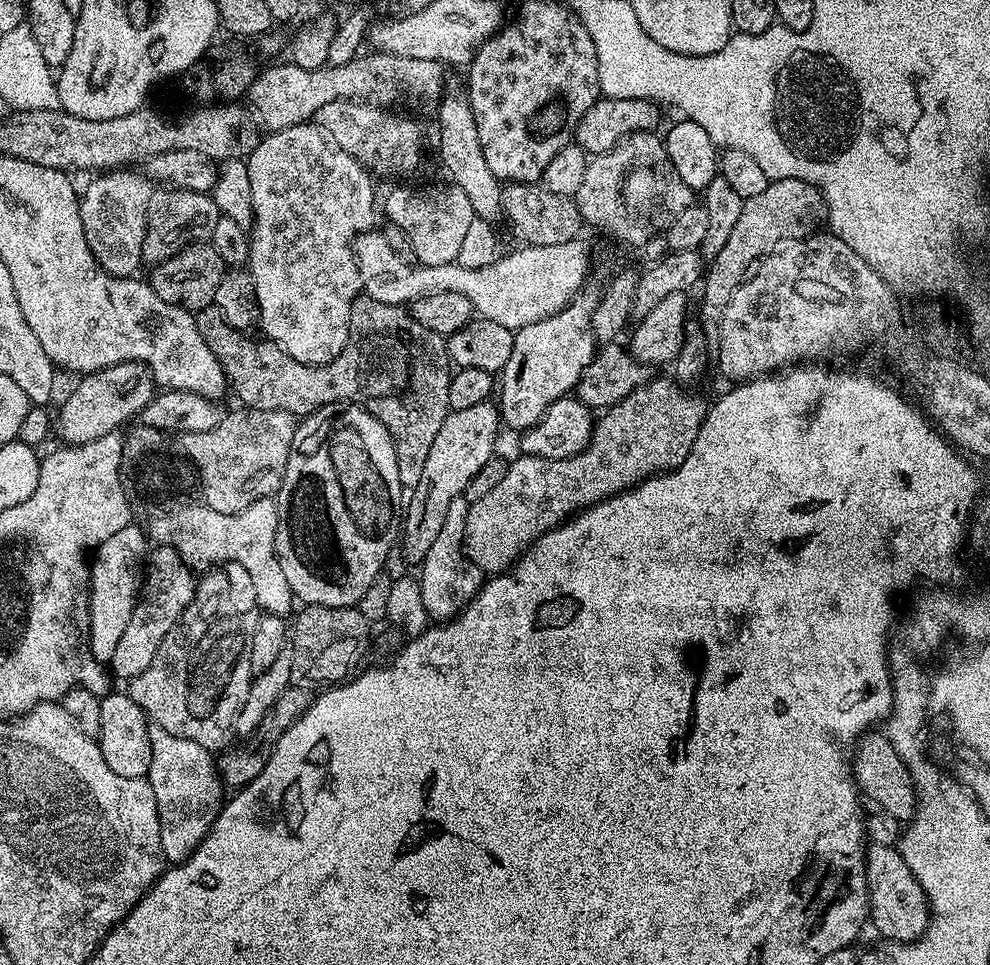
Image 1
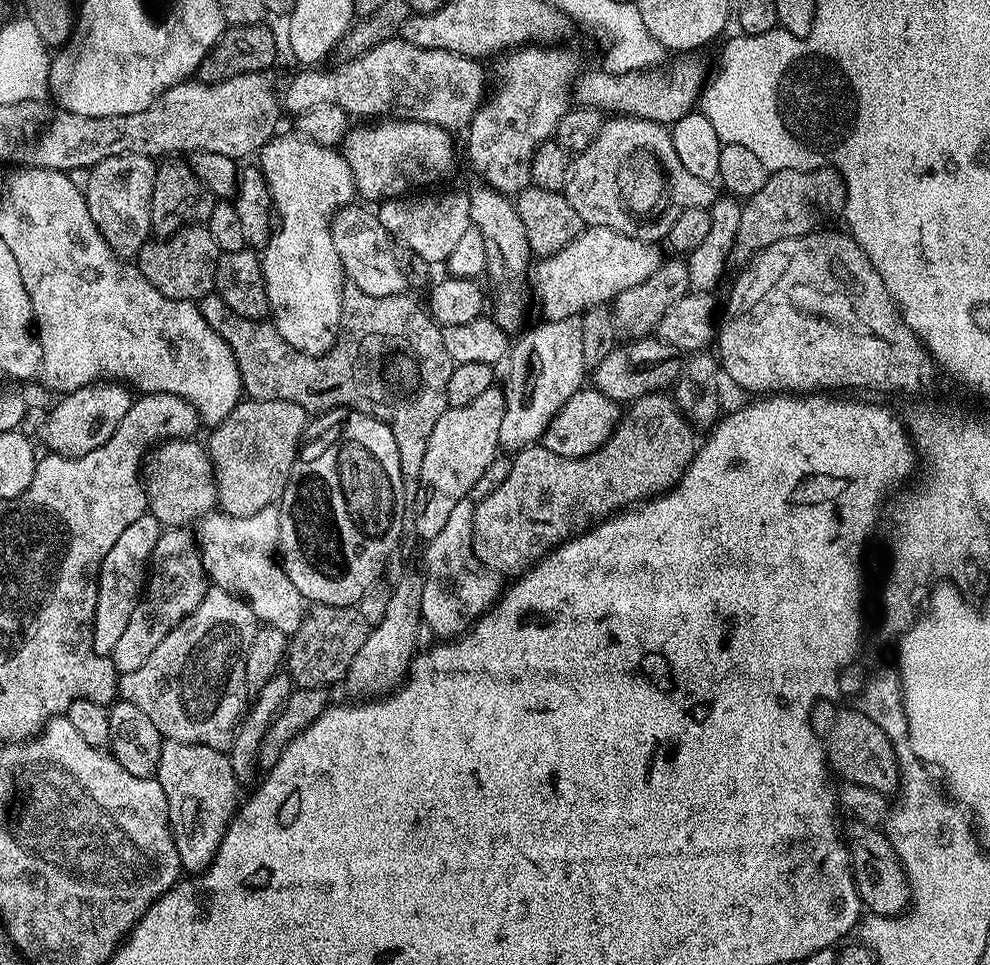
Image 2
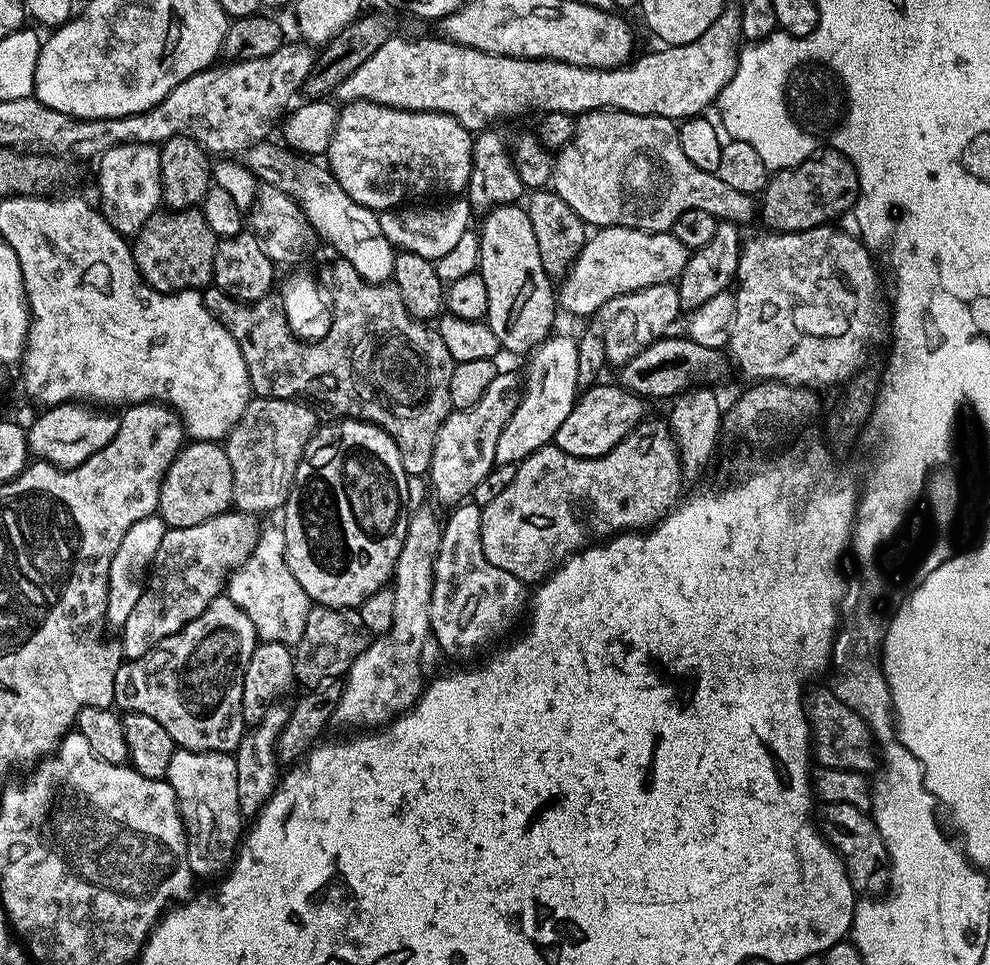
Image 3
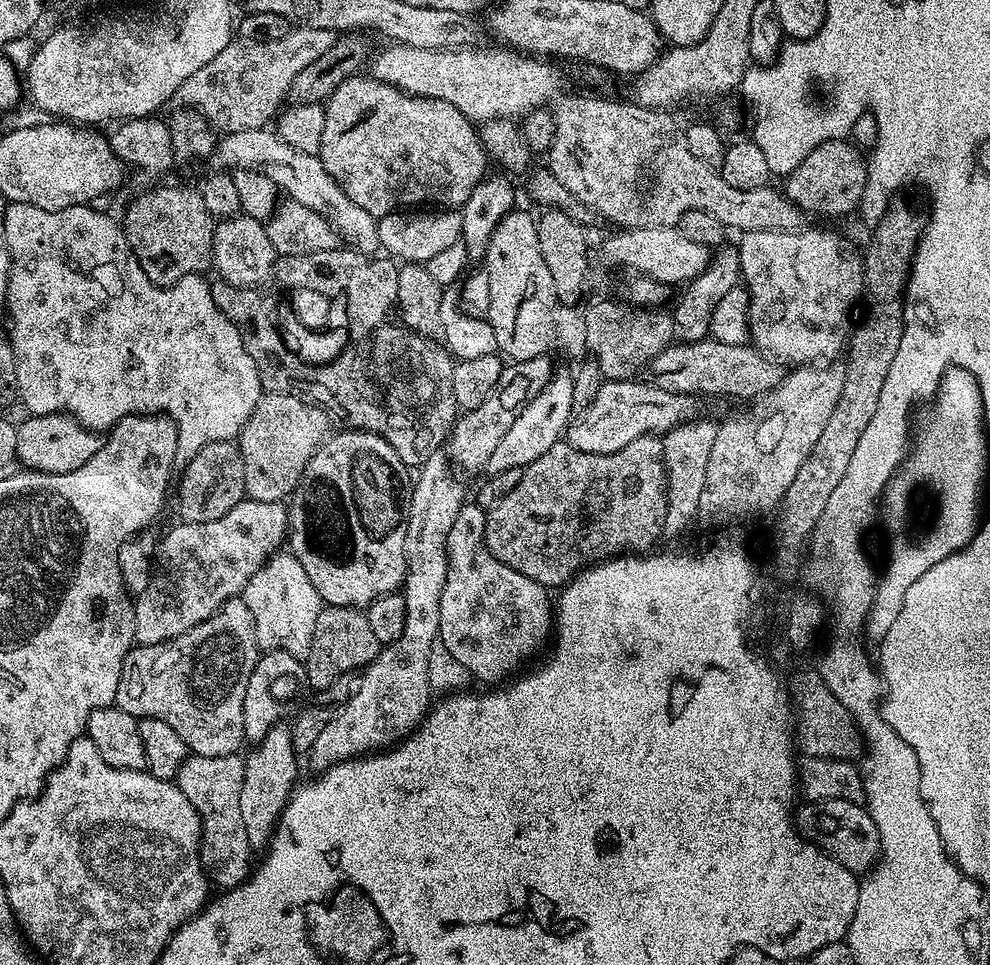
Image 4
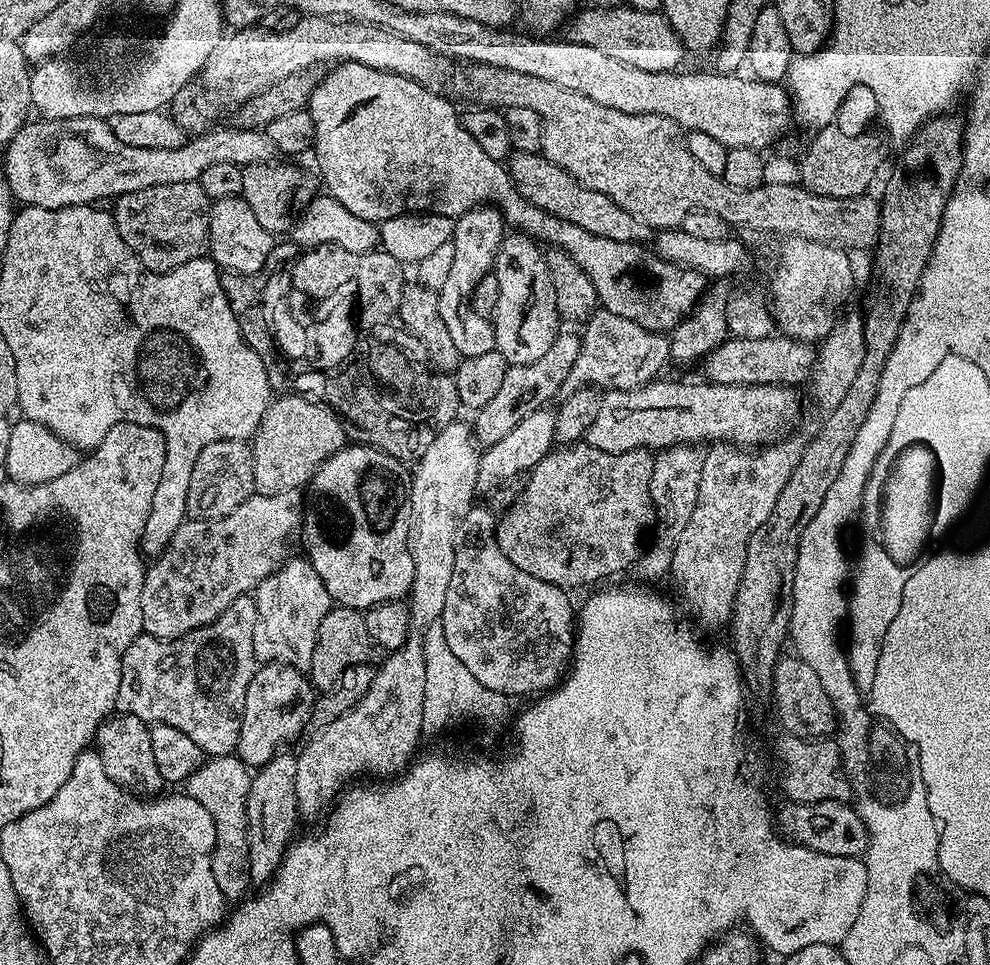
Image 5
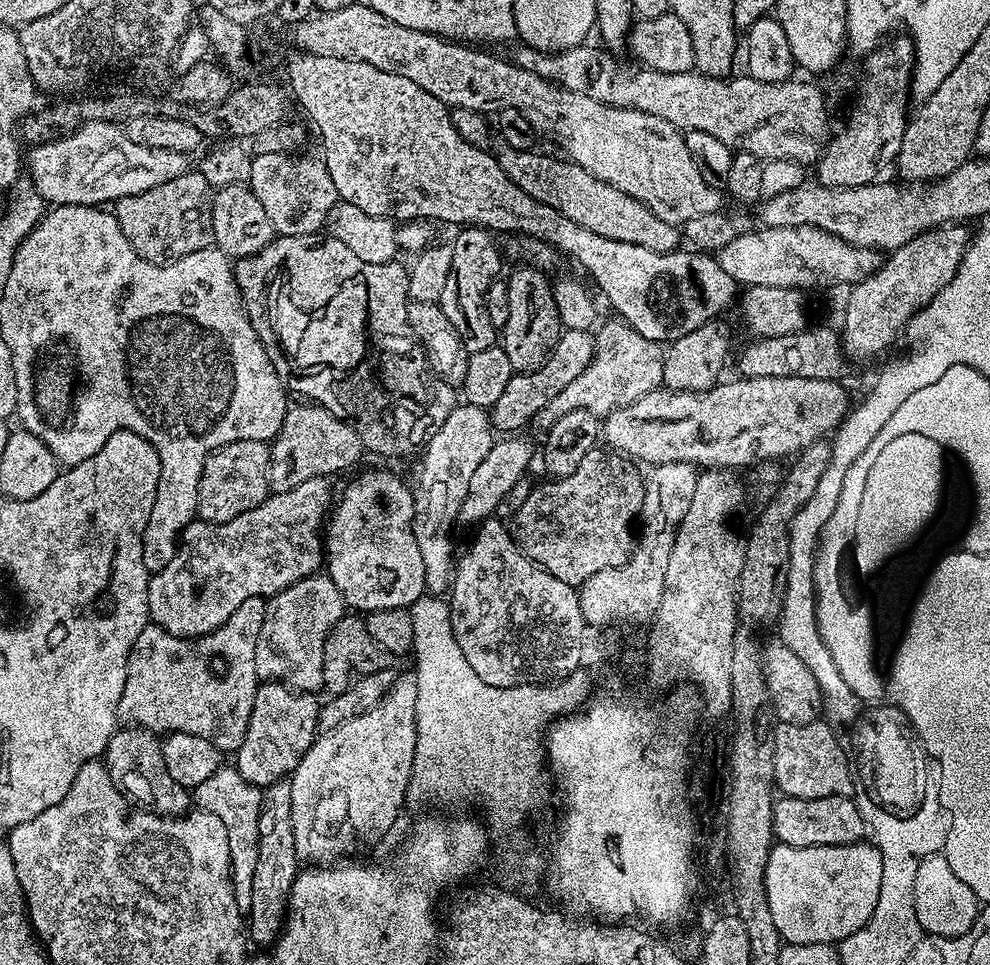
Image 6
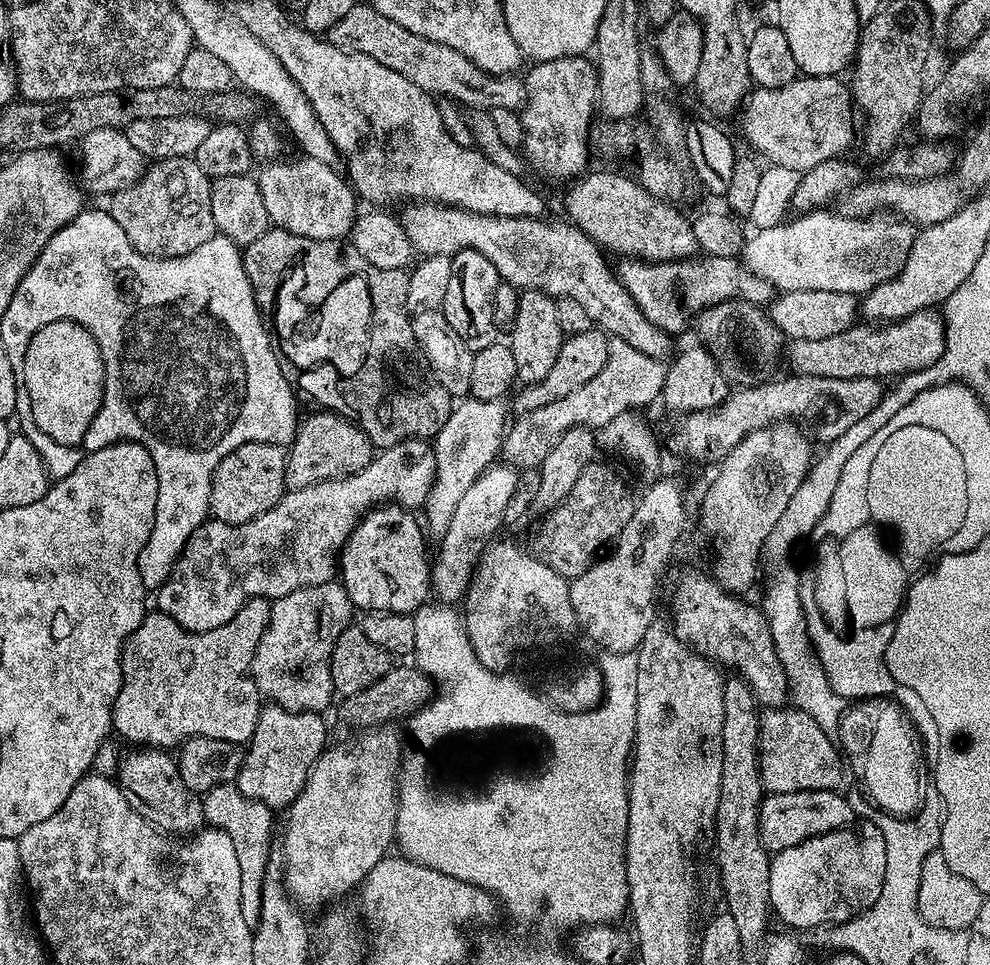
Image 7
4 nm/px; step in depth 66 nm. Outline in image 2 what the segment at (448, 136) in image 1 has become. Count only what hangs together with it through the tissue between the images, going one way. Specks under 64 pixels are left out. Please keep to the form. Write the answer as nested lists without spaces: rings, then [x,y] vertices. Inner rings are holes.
[[[476,182],[473,188],[467,189],[470,198],[470,218],[472,227],[482,234],[482,242],[486,242],[487,275],[492,275],[496,284],[504,284],[500,292],[500,301],[496,304],[494,319],[502,330],[509,334],[521,331],[520,323],[524,320],[524,292],[520,289],[519,280],[529,275],[530,265],[534,257],[526,242],[526,226],[522,226],[522,218],[518,218],[515,203],[503,192],[495,192],[483,182]]]

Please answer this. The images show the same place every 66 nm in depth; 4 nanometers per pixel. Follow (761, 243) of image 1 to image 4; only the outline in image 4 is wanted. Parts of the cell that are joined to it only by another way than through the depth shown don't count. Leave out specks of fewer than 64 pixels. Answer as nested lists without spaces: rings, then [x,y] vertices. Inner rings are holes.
[[[844,138],[822,141],[814,150],[810,150],[810,154],[806,154],[806,158],[802,158],[800,164],[787,173],[788,181],[782,185],[782,191],[793,204],[799,206],[801,212],[805,214],[813,212],[816,216],[844,216],[847,212],[855,213],[859,209],[860,199],[866,190],[868,165],[862,152],[860,156],[859,150],[851,148],[848,142]]]

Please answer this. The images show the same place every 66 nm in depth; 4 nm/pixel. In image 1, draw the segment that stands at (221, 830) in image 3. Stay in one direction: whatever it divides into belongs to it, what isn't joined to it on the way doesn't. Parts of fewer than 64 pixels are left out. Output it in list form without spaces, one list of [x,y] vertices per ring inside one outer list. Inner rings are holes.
[[[149,723],[150,770],[148,785],[154,790],[154,802],[158,802],[158,822],[164,859],[169,865],[181,864],[187,860],[206,838],[210,826],[218,818],[220,809],[226,803],[226,789],[216,770],[213,753],[190,738],[178,738],[166,734],[162,726]]]

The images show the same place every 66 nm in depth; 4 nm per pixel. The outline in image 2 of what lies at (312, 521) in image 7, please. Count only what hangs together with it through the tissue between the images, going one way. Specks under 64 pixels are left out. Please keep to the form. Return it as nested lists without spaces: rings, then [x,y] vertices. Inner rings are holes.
[[[169,528],[162,532],[154,546],[148,572],[142,599],[110,655],[112,664],[121,675],[138,670],[158,648],[159,642],[166,638],[166,634],[196,610],[210,590],[195,535],[186,528]]]

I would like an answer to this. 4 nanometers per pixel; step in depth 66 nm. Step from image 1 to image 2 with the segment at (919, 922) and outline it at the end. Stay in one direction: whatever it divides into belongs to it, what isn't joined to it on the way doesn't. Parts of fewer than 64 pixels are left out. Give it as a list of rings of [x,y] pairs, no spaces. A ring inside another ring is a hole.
[[[853,819],[851,823],[852,825],[846,828],[846,843],[848,853],[852,859],[852,877],[860,895],[860,903],[873,916],[895,916],[903,909],[900,908],[903,904],[905,907],[906,897],[909,895],[908,879],[903,866],[900,865],[898,854],[888,840],[887,835],[880,828],[871,828],[857,819]]]

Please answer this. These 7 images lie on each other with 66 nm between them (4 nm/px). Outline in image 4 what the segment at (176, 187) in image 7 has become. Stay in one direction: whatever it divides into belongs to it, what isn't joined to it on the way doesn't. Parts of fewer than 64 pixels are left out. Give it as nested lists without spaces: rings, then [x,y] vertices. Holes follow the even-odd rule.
[[[195,187],[156,188],[142,193],[125,210],[122,227],[146,278],[159,288],[168,288],[182,278],[209,271],[214,217],[206,210],[206,202],[202,202],[202,194]]]

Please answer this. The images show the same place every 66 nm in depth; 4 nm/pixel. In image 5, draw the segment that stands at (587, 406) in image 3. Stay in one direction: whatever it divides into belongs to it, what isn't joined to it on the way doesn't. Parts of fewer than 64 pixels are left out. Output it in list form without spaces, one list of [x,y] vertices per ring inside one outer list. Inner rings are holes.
[[[657,378],[651,384],[644,384],[641,388],[629,388],[626,392],[605,391],[600,398],[598,414],[594,414],[594,422],[590,422],[590,430],[586,434],[586,442],[590,447],[607,452],[629,452],[635,448],[673,448],[676,444],[704,446],[709,442],[767,446],[785,439],[795,429],[792,427],[800,416],[797,389],[786,384],[683,384],[680,380],[664,379]]]

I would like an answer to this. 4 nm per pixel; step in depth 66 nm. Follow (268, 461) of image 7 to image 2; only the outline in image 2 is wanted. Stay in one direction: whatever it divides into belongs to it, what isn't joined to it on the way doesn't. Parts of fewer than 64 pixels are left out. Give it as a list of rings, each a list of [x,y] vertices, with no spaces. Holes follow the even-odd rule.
[[[173,438],[163,441],[148,460],[151,469],[146,470],[143,479],[148,498],[148,512],[152,513],[165,529],[184,528],[199,521],[200,517],[209,515],[217,507],[212,460],[207,447],[198,441],[196,438]]]

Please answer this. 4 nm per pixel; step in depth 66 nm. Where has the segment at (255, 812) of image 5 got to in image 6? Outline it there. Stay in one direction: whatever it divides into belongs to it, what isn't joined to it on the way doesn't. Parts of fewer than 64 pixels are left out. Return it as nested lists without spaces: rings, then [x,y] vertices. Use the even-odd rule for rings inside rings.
[[[282,779],[263,789],[264,801],[258,818],[258,863],[250,894],[250,940],[271,945],[277,939],[288,914],[288,900],[296,881],[298,857],[294,846],[294,818],[290,818],[290,783]]]

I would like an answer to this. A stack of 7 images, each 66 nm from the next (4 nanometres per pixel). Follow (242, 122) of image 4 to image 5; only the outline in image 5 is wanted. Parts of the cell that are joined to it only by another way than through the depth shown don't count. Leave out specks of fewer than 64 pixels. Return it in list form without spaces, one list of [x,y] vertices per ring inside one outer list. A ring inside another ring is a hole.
[[[301,15],[300,21],[290,30],[270,32],[264,27],[253,26],[225,35],[214,54],[210,54],[210,58],[204,63],[202,83],[213,97],[221,101],[224,99],[231,106],[239,106],[262,90],[274,86],[282,78],[293,76],[303,68],[319,65],[319,60],[353,60],[374,70],[410,78],[426,86],[431,92],[440,92],[448,80],[449,61],[421,43],[404,38],[402,34],[357,20]]]

